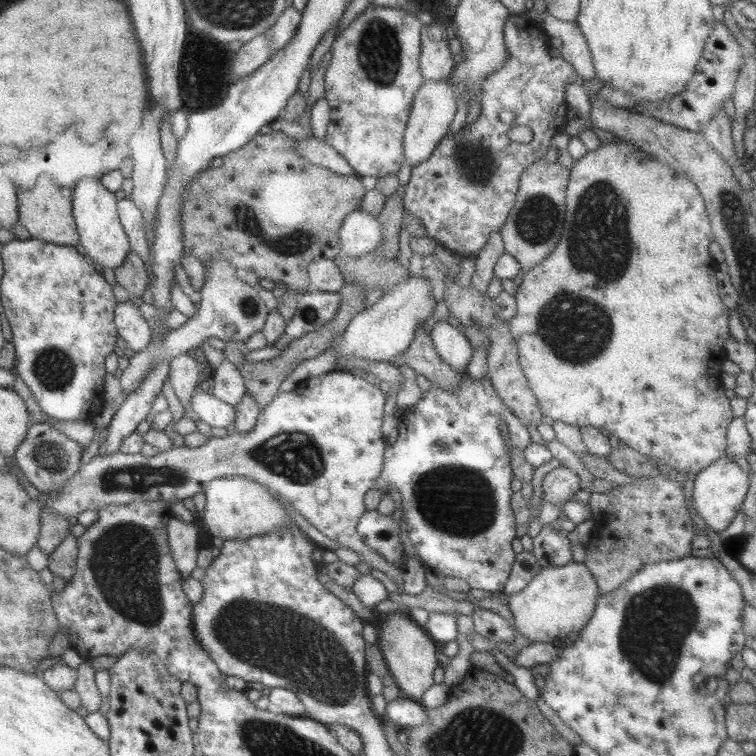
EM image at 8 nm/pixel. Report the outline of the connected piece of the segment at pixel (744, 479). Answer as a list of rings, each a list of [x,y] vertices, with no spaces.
[[[719,457],[710,465],[699,471],[693,481],[692,500],[694,510],[700,515],[713,532],[720,533],[727,528],[733,516],[739,512],[739,506],[749,488],[749,477],[733,460]]]

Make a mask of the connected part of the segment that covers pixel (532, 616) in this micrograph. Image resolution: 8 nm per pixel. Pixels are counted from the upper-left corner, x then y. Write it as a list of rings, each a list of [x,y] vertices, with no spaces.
[[[570,561],[563,566],[540,568],[540,572],[531,578],[523,590],[506,596],[508,608],[513,618],[513,624],[511,625],[513,630],[525,635],[531,642],[551,643],[557,636],[565,636],[567,638],[567,633],[579,632],[579,629],[585,625],[593,614],[596,599],[599,595],[596,583],[589,570],[582,563]]]

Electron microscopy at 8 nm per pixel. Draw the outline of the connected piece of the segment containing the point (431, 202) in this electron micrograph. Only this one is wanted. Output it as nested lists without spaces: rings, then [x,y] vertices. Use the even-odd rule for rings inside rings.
[[[525,12],[510,13],[502,31],[506,62],[482,81],[482,94],[479,97],[481,113],[470,127],[463,126],[457,134],[447,132],[437,142],[429,158],[411,168],[410,180],[402,194],[403,214],[417,217],[421,221],[421,228],[425,229],[425,236],[457,256],[475,256],[485,246],[491,232],[501,229],[515,202],[520,173],[525,166],[545,156],[551,137],[564,130],[570,117],[565,102],[565,88],[567,84],[578,82],[569,62],[549,56],[550,45],[554,42],[547,38],[546,31],[537,25],[536,19]],[[518,126],[531,129],[532,140],[529,143],[517,143],[507,137],[507,131]]]

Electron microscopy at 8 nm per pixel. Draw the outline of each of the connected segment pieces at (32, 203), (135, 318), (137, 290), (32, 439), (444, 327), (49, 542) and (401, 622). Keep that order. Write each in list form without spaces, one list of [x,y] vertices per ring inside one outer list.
[[[39,176],[31,190],[17,190],[17,220],[31,237],[53,244],[75,246],[79,237],[72,215],[71,196],[72,190],[59,188],[51,180],[43,180]]]
[[[130,300],[115,304],[114,324],[119,338],[122,338],[127,346],[127,354],[143,350],[152,338],[150,327],[139,314],[139,306]]]
[[[129,250],[121,266],[113,268],[116,283],[123,286],[130,296],[141,296],[147,284],[147,272],[143,260],[134,252]]]
[[[37,422],[28,426],[25,438],[13,452],[13,458],[25,478],[32,484],[34,492],[51,492],[59,489],[77,472],[82,449],[79,443],[67,438],[51,424]]]
[[[446,321],[435,322],[430,336],[437,354],[453,370],[465,370],[473,347],[469,346],[469,341],[458,328],[453,328]]]
[[[40,508],[40,532],[36,545],[48,558],[63,538],[69,533],[71,527],[65,518],[53,514],[49,508]]]
[[[389,611],[373,623],[378,634],[379,649],[401,696],[419,702],[421,694],[433,684],[433,671],[439,667],[436,655],[440,645],[405,611]]]

